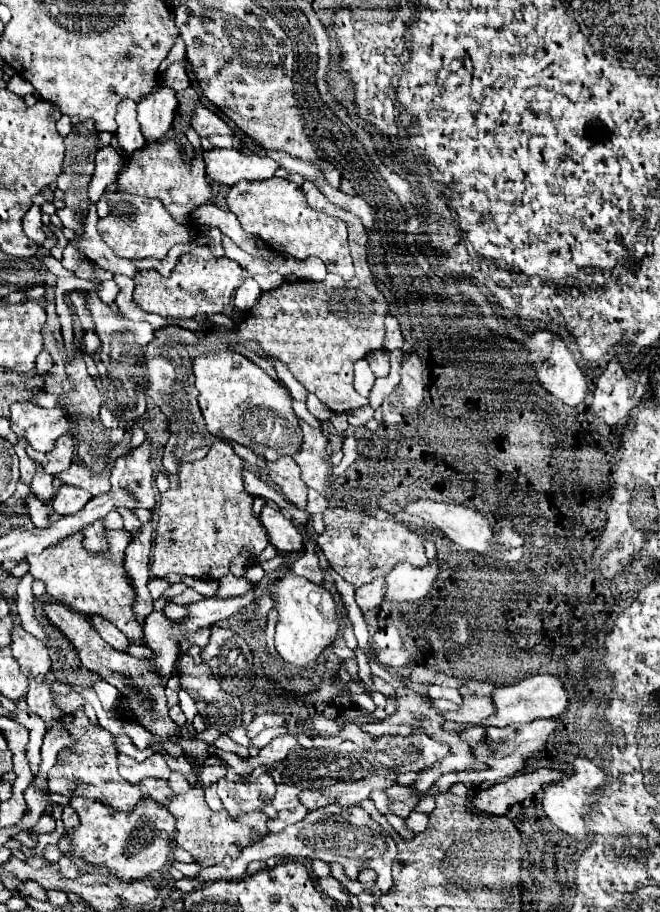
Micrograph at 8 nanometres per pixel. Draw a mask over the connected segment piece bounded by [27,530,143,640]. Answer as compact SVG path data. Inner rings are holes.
M109 530L105 532L109 540L109 548L105 554L93 554L85 550L83 546L83 534L75 534L67 538L63 544L59 544L59 550L45 550L37 556L29 556L31 564L31 574L39 580L45 582L47 594L55 598L61 604L67 604L69 608L91 616L91 614L101 614L109 622L113 622L127 638L133 640L143 640L143 630L137 624L133 616L133 598L135 590L127 578L127 572L123 568L123 558L125 558L125 548L131 544L131 534L127 530Z

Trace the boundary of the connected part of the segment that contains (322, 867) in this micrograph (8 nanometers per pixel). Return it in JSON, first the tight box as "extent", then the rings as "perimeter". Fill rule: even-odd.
{"extent":[309,858,331,878],"perimeter":[[[317,858],[309,860],[309,870],[311,870],[311,874],[313,874],[315,878],[327,878],[327,876],[331,876],[329,864],[325,864],[325,862],[317,860]]]}

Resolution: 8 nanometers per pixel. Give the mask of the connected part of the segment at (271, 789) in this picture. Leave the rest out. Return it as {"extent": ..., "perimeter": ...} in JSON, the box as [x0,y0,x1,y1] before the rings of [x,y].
{"extent":[217,774,275,818],"perimeter":[[[263,774],[257,780],[245,784],[221,780],[221,784],[217,784],[217,792],[223,802],[223,808],[233,818],[237,818],[243,812],[257,810],[261,804],[271,804],[275,796],[275,782],[271,774]]]}

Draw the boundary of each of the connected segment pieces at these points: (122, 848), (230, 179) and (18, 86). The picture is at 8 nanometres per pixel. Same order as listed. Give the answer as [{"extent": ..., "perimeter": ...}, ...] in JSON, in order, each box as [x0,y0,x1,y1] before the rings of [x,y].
[{"extent":[57,798,173,882],"perimeter":[[[73,798],[71,806],[79,814],[79,826],[61,834],[57,844],[61,852],[71,852],[87,864],[103,864],[113,878],[123,882],[141,880],[169,862],[173,848],[173,816],[169,810],[161,810],[161,802],[143,800],[133,814],[117,814],[89,798]]]},{"extent":[203,148,279,186],"perimeter":[[[213,148],[203,154],[209,182],[233,186],[239,180],[267,180],[279,168],[279,164],[267,156],[245,154],[243,150]]]},{"extent":[7,74,35,96],"perimeter":[[[15,74],[15,76],[7,82],[7,88],[9,88],[11,92],[15,92],[17,96],[25,96],[25,94],[33,94],[33,92],[35,92],[35,88],[31,86],[31,82],[23,80],[19,74]]]}]

